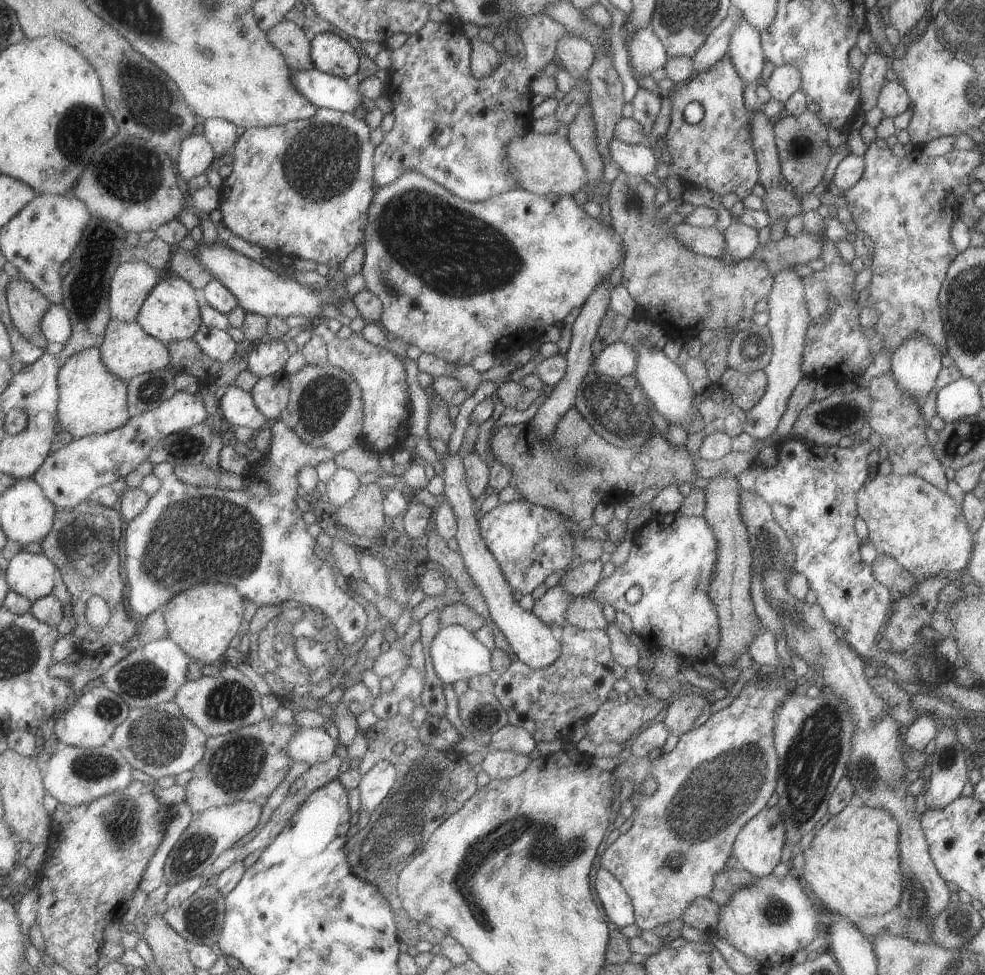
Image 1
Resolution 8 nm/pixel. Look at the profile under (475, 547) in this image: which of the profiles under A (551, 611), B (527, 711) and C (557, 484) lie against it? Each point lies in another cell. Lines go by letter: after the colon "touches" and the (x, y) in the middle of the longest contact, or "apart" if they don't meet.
A: touches (542, 621)
B: touches (546, 665)
C: apart

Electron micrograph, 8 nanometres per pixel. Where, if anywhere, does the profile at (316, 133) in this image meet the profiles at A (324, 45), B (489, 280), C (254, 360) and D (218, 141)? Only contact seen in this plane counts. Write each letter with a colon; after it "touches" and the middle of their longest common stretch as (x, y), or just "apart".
A: apart
B: touches (367, 215)
C: apart
D: touches (236, 142)

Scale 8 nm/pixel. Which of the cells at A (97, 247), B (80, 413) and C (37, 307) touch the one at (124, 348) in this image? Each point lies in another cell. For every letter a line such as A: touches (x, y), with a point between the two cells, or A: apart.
A: touches (105, 332)
B: touches (108, 368)
C: apart

